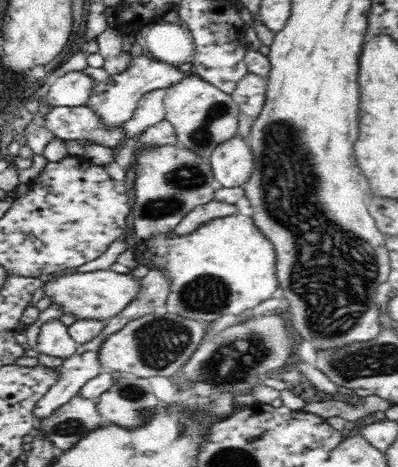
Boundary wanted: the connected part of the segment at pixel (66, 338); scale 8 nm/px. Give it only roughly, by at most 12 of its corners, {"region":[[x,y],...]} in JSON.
{"region":[[59,318],[43,323],[36,353],[68,358],[77,342]]}

